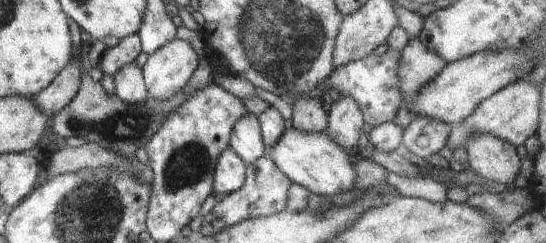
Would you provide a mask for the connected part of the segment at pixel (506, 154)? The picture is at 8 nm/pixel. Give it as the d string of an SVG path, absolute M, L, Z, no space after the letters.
M479 133L473 135L465 146L469 166L486 182L493 182L496 188L505 183L512 184L520 169L520 158L515 145L497 135Z

